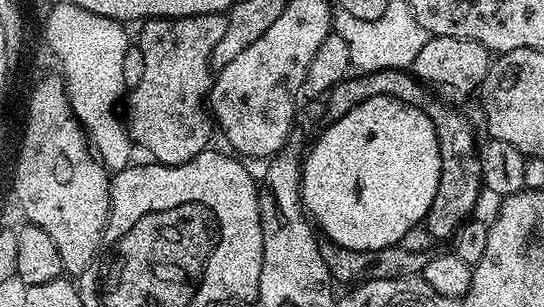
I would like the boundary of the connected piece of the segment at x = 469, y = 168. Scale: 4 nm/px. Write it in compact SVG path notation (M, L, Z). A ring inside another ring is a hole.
M475 141L468 144L468 152L464 156L444 156L440 161L440 181L436 191L436 201L430 206L420 223L404 235L402 245L406 250L417 251L421 248L432 248L439 240L455 237L459 227L465 220L473 215L476 208L476 199L482 193L482 181L480 179L480 157Z

